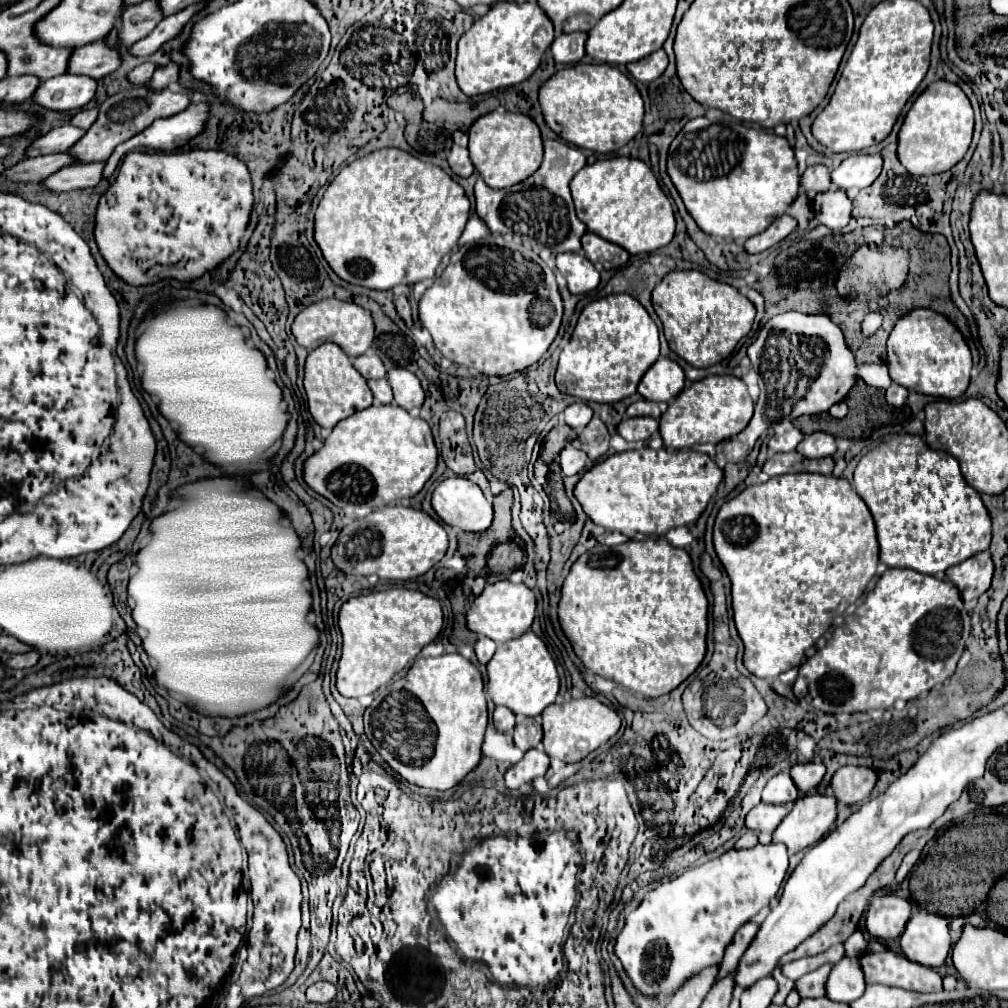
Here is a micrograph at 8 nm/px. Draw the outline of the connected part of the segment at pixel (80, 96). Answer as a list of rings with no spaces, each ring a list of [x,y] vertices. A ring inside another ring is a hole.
[[[64,73],[42,81],[32,95],[32,101],[44,109],[52,111],[74,111],[82,109],[96,93],[96,81],[84,75]]]

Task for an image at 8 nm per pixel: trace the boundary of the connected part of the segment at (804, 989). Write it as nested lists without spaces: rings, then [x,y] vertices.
[[[822,965],[820,969],[806,973],[796,981],[800,997],[824,997],[826,995],[826,979],[834,965]]]

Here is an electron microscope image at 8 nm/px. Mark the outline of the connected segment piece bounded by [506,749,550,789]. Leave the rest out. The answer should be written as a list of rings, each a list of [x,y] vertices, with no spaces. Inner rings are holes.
[[[540,749],[526,751],[522,761],[518,761],[516,765],[512,765],[506,771],[506,787],[508,789],[518,789],[520,785],[532,781],[534,777],[544,775],[548,771],[548,765],[550,765],[550,759],[544,751],[540,751]],[[534,761],[538,761],[538,771],[534,771]]]

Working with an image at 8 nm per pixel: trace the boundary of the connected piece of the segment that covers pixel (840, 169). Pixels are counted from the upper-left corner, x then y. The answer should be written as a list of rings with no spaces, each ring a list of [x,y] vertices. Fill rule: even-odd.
[[[850,155],[832,171],[829,189],[842,189],[844,193],[850,187],[864,189],[876,181],[882,171],[882,163],[880,155]]]

